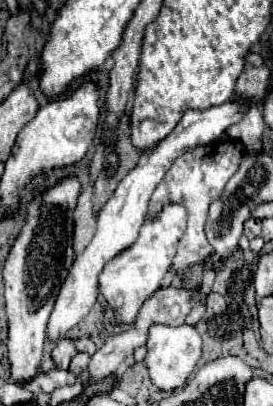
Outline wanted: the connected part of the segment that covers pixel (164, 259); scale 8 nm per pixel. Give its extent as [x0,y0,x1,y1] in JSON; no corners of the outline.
[99,204,187,322]

